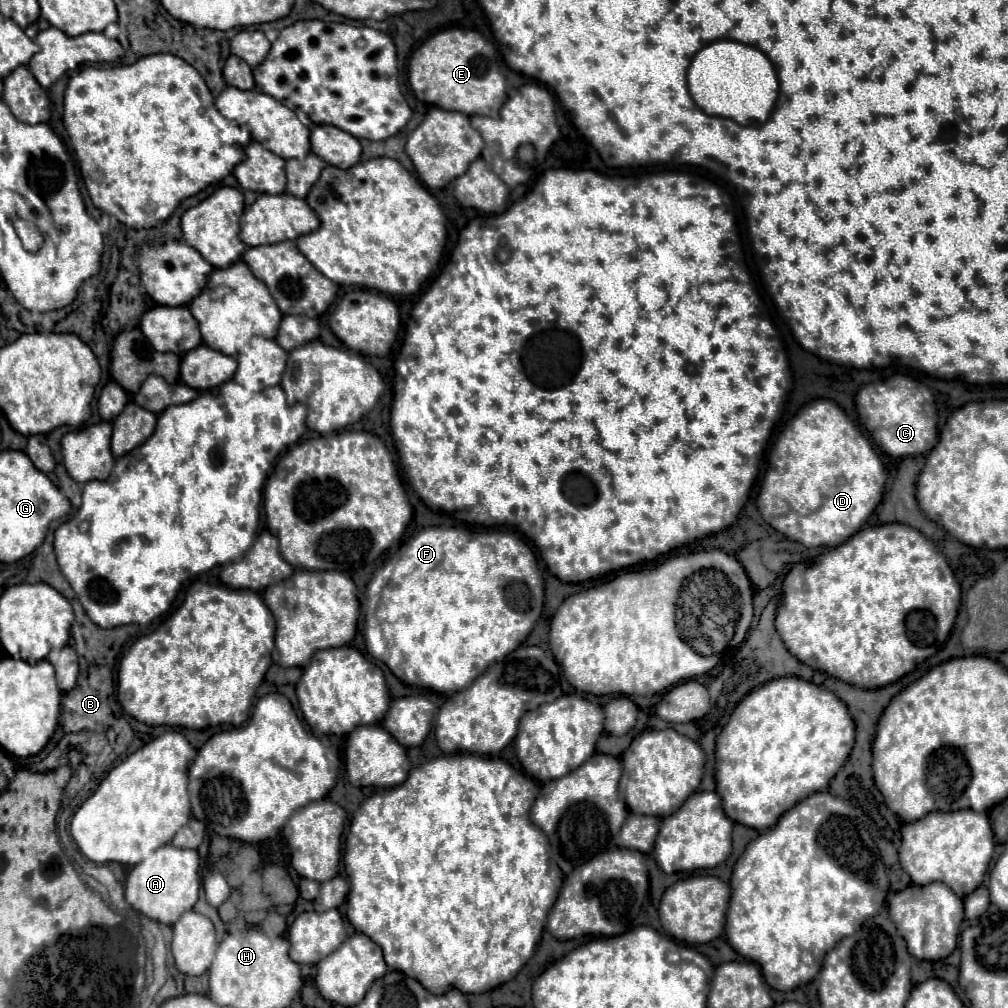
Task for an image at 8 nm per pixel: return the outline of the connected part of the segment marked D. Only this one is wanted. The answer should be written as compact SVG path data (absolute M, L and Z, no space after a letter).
M815 399L806 403L786 423L770 451L768 463L770 467L756 499L758 511L770 527L806 547L836 547L844 543L866 523L883 500L887 477L880 457L862 431L846 417L842 407L830 399Z

